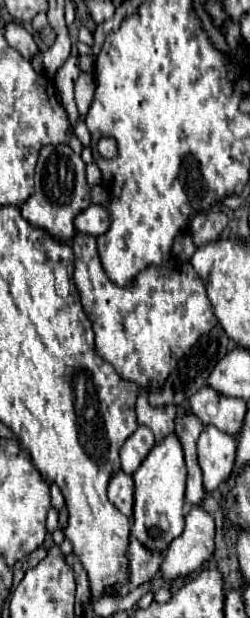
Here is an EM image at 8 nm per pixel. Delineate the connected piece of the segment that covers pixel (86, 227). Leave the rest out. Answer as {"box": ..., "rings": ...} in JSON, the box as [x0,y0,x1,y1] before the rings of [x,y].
{"box":[76,205,110,235],"rings":[[[90,205],[84,213],[76,217],[76,231],[88,235],[102,235],[110,229],[110,213],[106,205]]]}

